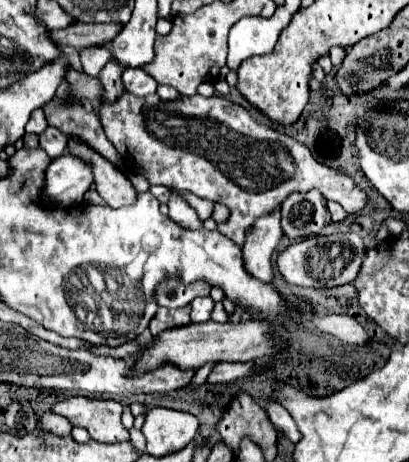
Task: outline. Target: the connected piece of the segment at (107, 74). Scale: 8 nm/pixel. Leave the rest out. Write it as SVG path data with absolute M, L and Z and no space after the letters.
M110 60L104 70L100 72L100 80L104 86L104 94L102 94L102 102L110 102L114 98L118 98L118 94L124 92L124 84L122 84L122 72L126 66L122 66L120 62Z

